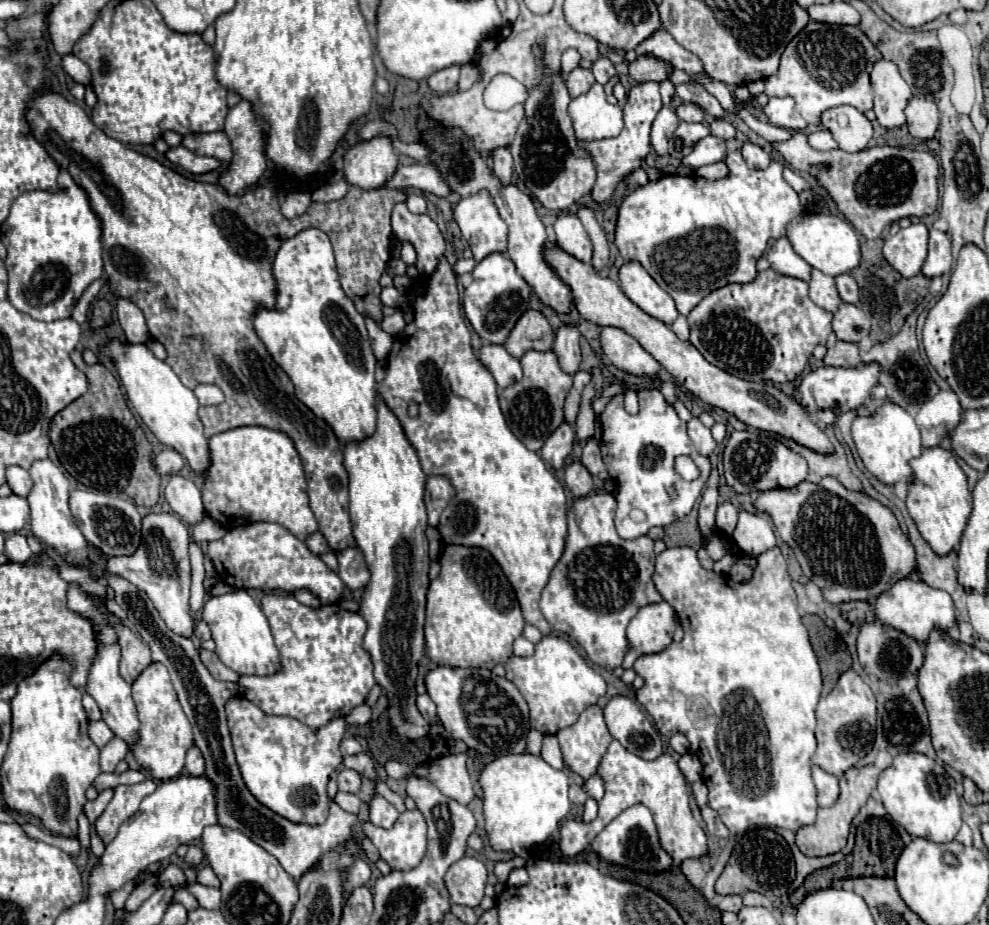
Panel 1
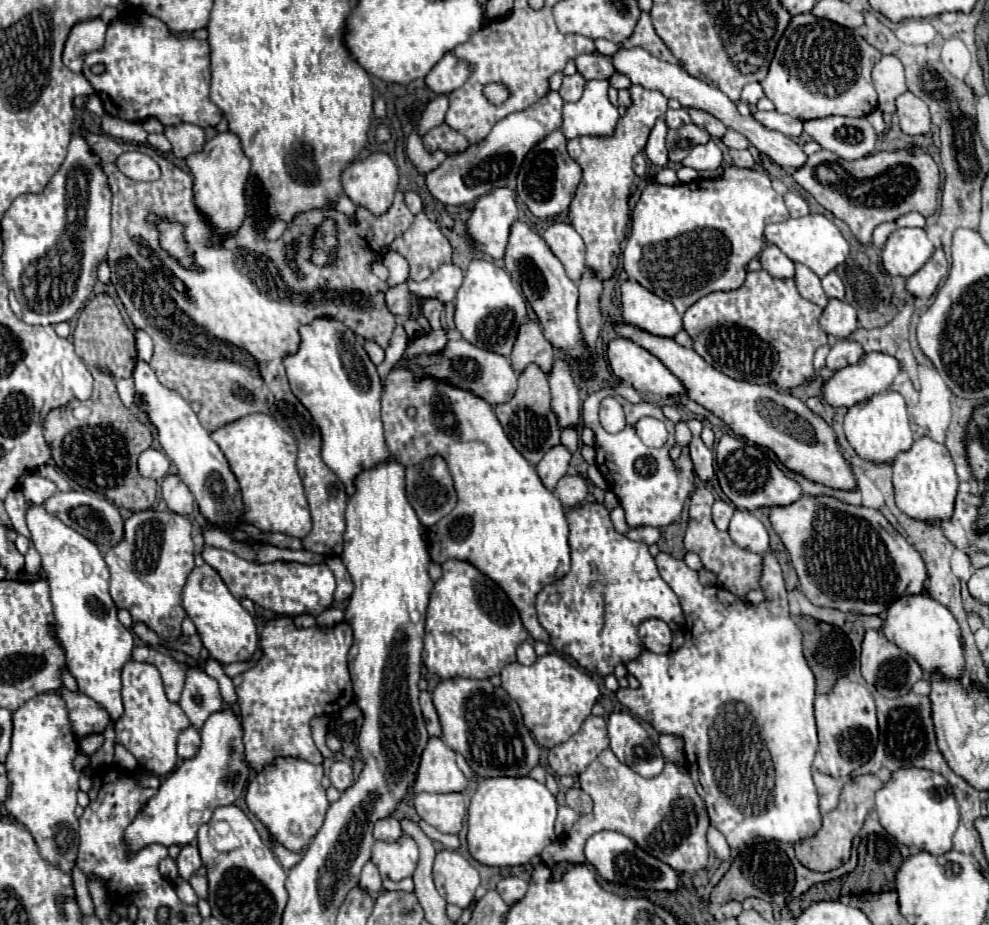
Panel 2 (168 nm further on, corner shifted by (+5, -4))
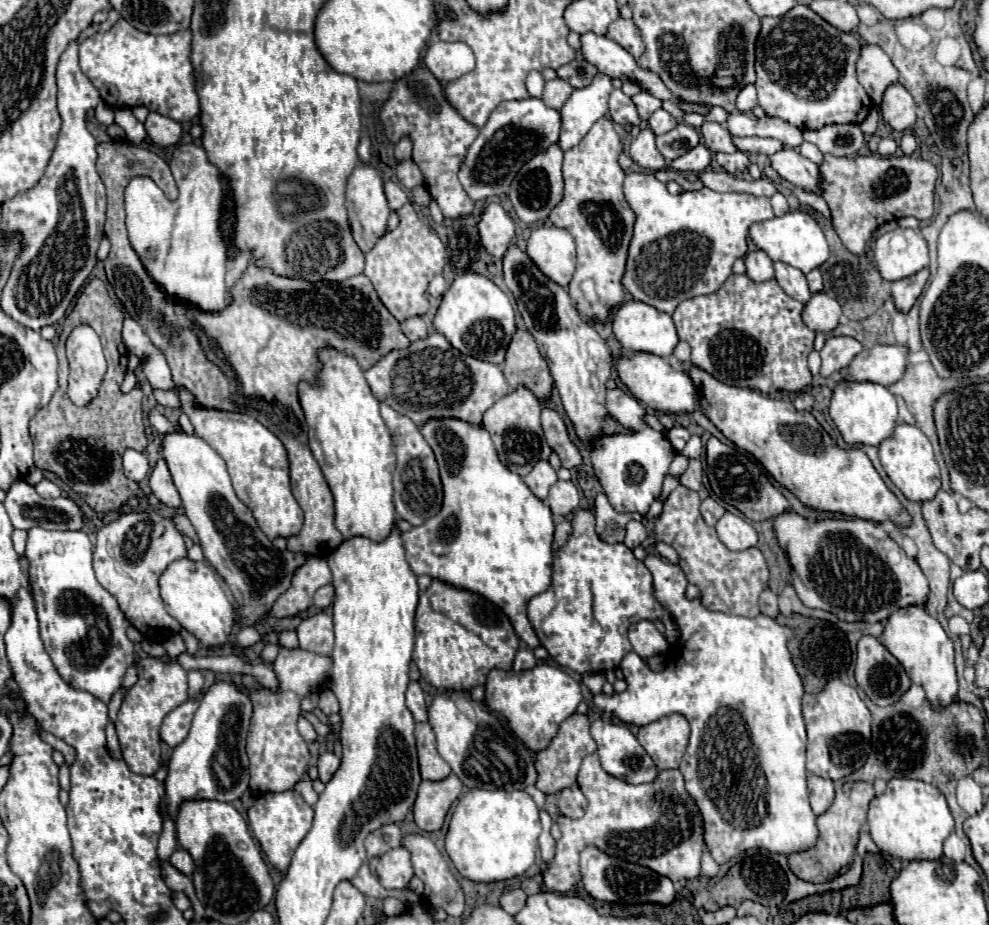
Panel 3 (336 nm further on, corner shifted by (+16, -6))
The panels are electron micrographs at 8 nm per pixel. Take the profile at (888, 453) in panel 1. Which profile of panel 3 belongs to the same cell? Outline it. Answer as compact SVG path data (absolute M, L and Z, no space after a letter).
M842 381L830 401L830 417L834 425L838 427L842 439L848 445L872 445L878 447L884 439L892 437L892 431L896 427L898 419L898 409L896 409L896 399L894 395L878 385L878 383L848 383Z

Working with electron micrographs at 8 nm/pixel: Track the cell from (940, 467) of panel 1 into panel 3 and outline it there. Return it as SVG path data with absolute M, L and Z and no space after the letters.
M896 425L894 437L882 441L878 451L888 479L904 493L908 501L922 503L936 497L936 491L940 491L940 467L934 459L934 449L928 437L916 425Z

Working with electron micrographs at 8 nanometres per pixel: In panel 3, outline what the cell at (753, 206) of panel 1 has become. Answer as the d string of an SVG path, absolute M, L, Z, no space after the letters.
M628 173L624 197L636 213L636 223L622 285L634 299L668 315L690 297L716 293L732 275L734 261L746 255L750 225L774 217L768 197L716 193L706 187L672 195L650 173Z

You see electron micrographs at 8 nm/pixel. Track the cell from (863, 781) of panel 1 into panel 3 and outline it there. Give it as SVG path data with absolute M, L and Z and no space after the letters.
M846 781L840 787L838 797L834 799L834 803L830 805L830 809L824 815L818 815L818 841L814 847L806 849L806 851L798 851L788 855L788 865L794 871L794 875L798 875L804 881L812 881L812 883L822 883L828 881L836 875L840 875L842 869L848 869L852 863L852 853L854 853L854 845L858 841L858 833L862 823L866 821L866 811L868 811L868 803L874 797L874 787L872 783L866 781Z

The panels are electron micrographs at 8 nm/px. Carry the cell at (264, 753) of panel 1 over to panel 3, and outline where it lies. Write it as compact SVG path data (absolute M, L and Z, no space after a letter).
M294 789L284 791L284 793L264 793L248 809L248 825L254 837L260 841L260 847L266 853L268 861L274 867L278 867L282 873L288 869L294 849L310 831L312 817L314 817L314 809Z

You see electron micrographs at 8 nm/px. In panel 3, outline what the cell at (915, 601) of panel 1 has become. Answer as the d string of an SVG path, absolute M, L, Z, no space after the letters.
M912 605L894 611L886 619L880 643L884 643L884 647L888 647L888 651L902 663L912 683L918 683L926 689L926 697L932 703L932 707L944 707L952 701L952 697L958 691L954 667L954 643L942 629L940 621L928 615L924 605Z

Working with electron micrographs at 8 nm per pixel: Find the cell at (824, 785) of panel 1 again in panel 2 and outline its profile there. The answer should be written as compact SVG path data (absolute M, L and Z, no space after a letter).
M813 771L813 779L819 791L819 803L821 803L821 813L833 811L839 803L839 793L841 793L841 783L821 771Z

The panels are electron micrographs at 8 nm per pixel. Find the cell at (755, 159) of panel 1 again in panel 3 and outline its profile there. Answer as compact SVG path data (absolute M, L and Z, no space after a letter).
M736 151L736 153L716 153L716 161L718 161L720 167L724 167L730 175L736 175L736 177L742 175L750 165L746 153L740 153L740 151Z

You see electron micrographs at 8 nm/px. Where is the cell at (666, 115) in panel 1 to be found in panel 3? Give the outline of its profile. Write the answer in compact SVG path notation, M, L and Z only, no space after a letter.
M646 127L646 129L642 129L638 133L638 137L630 145L630 157L632 157L632 161L638 163L640 167L648 169L648 171L658 171L658 169L666 167L664 157L660 155L660 151L654 145L654 137L656 135L652 133L652 129Z

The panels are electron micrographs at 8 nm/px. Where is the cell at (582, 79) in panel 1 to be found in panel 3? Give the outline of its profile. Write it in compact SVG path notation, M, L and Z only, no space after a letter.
M560 77L552 79L552 81L546 81L546 87L544 87L544 95L542 95L542 101L552 107L552 109L560 109L562 103L568 99L568 95L572 93L572 85Z

